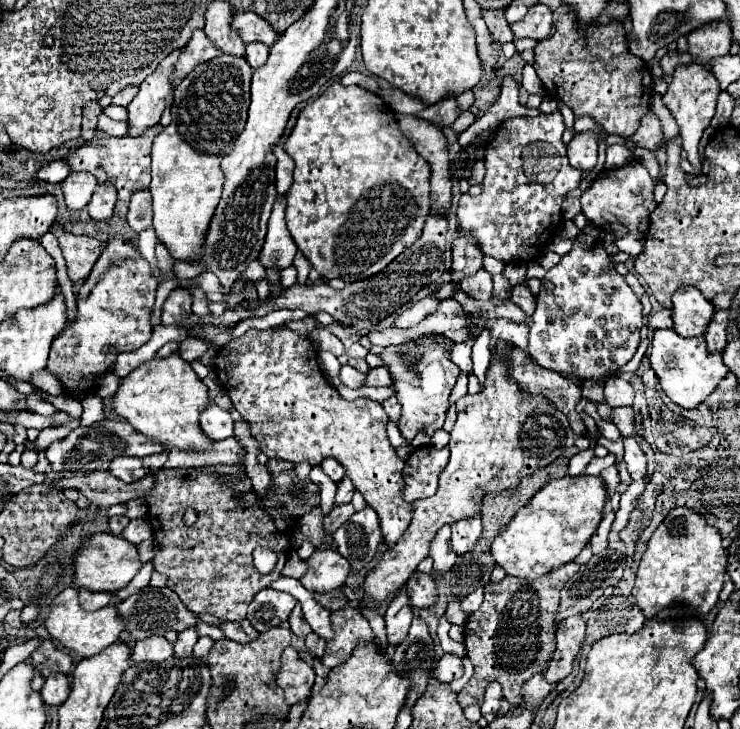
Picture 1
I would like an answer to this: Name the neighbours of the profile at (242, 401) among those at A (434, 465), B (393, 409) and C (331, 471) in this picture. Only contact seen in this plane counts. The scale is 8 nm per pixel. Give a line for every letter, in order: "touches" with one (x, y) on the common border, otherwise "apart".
A: touches (404, 484)
B: touches (384, 410)
C: touches (337, 461)

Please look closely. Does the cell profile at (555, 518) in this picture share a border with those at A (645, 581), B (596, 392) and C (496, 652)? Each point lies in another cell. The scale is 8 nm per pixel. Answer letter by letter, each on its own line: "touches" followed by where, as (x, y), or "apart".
A: apart
B: apart
C: touches (541, 576)

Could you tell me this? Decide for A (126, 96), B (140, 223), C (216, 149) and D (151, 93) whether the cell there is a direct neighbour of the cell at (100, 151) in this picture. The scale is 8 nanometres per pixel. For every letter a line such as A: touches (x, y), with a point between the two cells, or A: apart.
A: apart
B: touches (130, 199)
C: touches (150, 157)
D: touches (142, 131)

